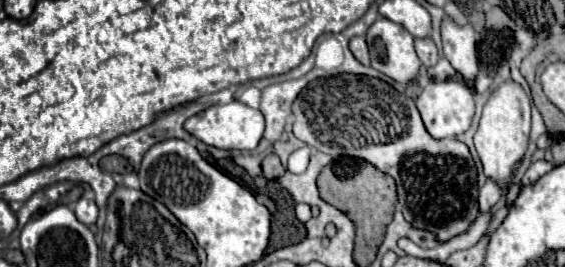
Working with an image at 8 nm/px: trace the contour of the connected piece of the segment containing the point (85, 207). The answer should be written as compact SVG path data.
M81 197L81 199L77 201L75 215L77 215L77 219L81 219L81 223L85 223L85 225L93 225L93 223L97 221L97 215L99 215L95 201L87 201L85 197Z

